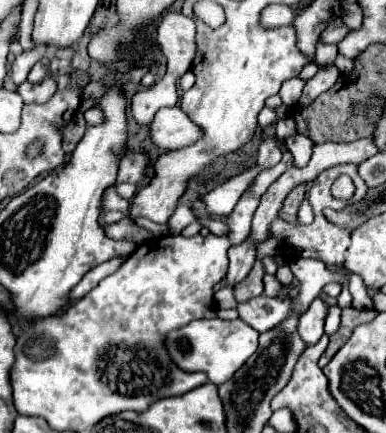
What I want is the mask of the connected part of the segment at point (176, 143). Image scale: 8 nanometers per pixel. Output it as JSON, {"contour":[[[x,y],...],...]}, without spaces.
{"contour":[[[179,106],[161,108],[149,126],[151,142],[163,150],[179,150],[201,138],[201,130]]]}

